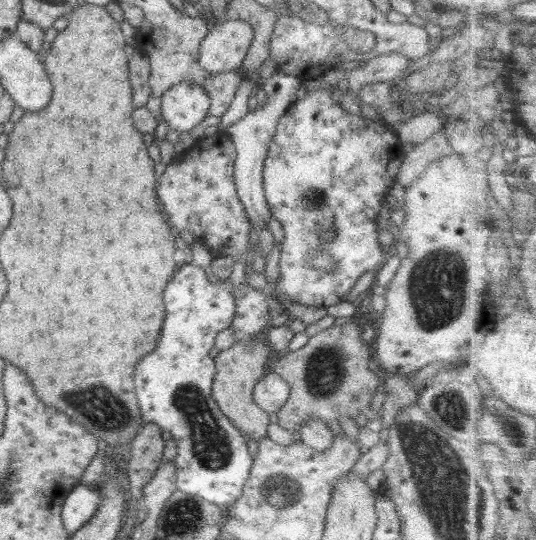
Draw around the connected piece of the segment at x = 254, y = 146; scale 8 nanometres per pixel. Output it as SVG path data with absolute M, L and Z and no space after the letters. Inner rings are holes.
M276 72L275 75L267 79L262 87L266 93L267 101L260 106L253 103L245 117L225 129L231 135L230 140L236 149L233 174L236 191L250 221L253 233L258 234L264 227L268 227L268 219L272 216L263 189L264 161L279 119L295 102L295 92L302 85L300 80L297 76Z

